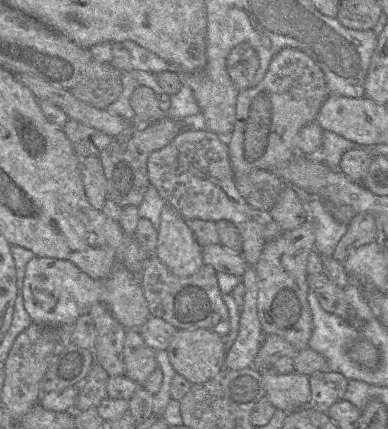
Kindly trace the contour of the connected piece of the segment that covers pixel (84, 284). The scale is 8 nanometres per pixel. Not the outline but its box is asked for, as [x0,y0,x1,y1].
[22,255,150,329]

